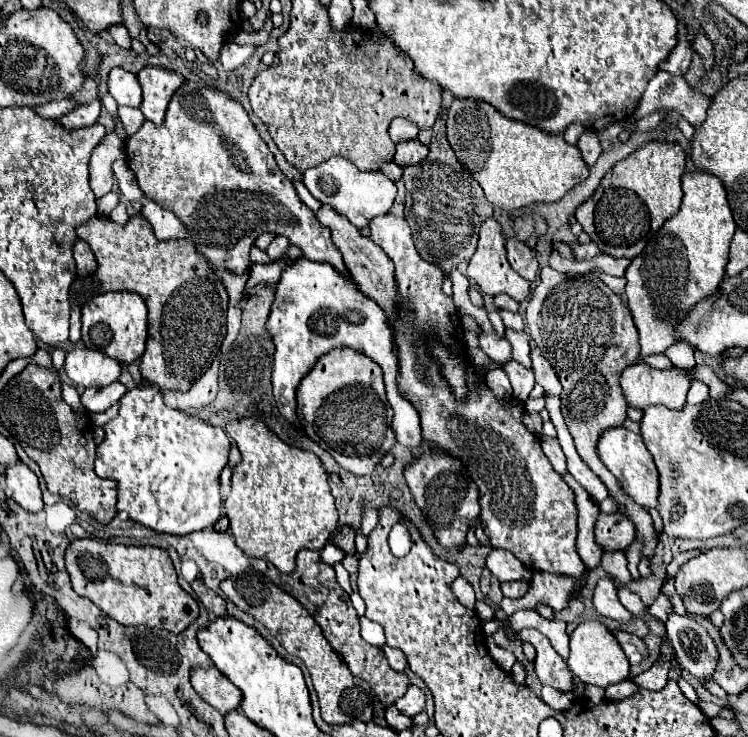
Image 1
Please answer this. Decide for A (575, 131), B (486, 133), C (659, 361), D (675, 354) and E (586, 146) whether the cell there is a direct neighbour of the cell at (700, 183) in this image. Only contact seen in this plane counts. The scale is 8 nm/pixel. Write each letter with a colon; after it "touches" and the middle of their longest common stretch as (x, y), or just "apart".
A: apart
B: apart
C: touches (652, 354)
D: touches (671, 346)
E: apart

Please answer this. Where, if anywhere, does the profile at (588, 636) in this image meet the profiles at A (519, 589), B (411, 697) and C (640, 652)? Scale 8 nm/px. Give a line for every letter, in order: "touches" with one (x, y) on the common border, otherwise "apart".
A: apart
B: apart
C: touches (621, 648)

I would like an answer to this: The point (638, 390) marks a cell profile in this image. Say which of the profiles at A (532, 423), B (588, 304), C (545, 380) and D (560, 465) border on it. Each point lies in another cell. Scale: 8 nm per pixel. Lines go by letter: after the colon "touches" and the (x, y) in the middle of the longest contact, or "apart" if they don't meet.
A: apart
B: touches (621, 384)
C: apart
D: apart

